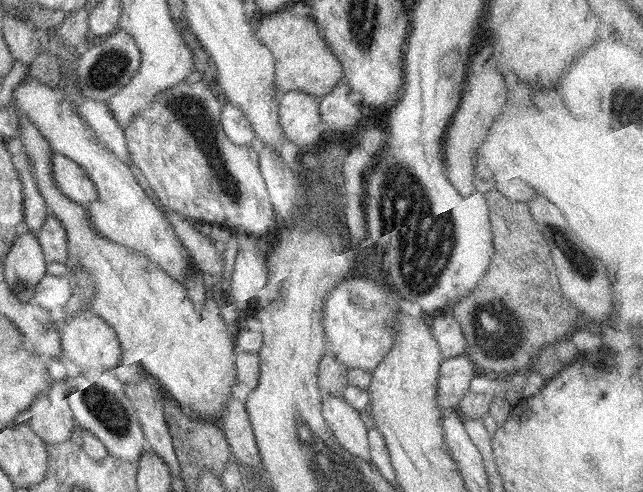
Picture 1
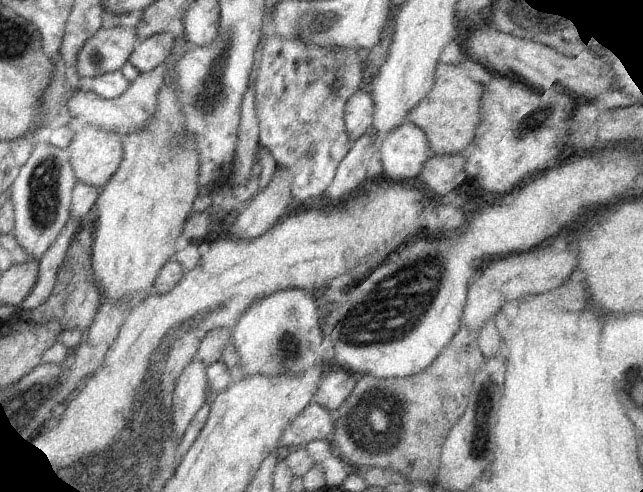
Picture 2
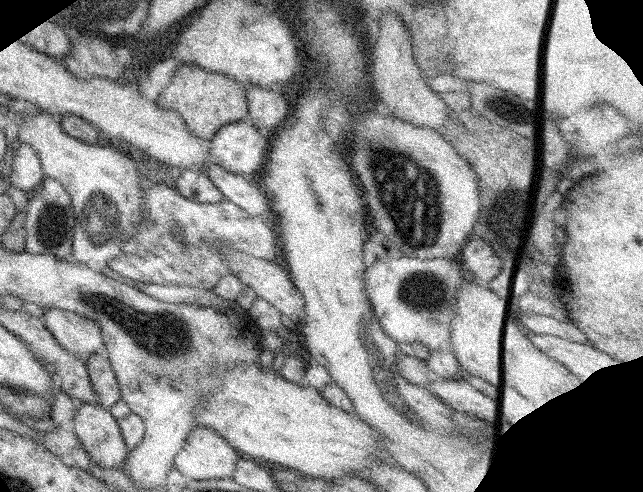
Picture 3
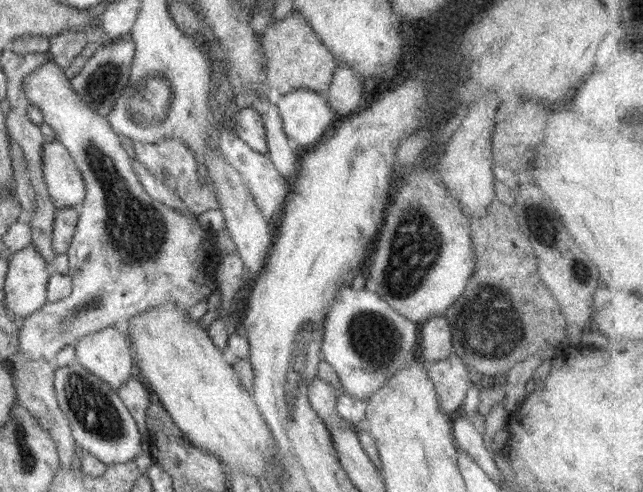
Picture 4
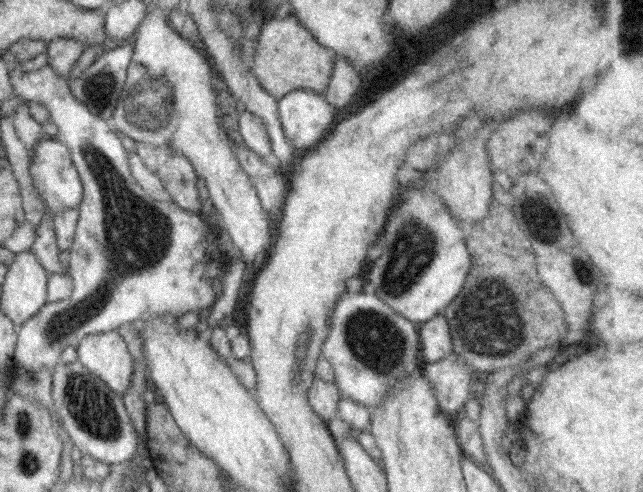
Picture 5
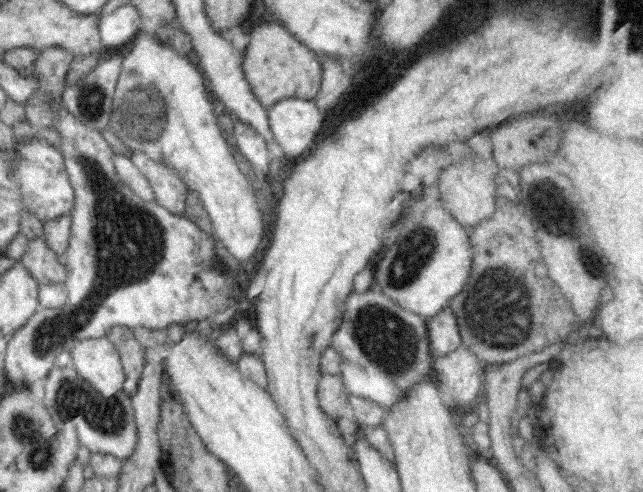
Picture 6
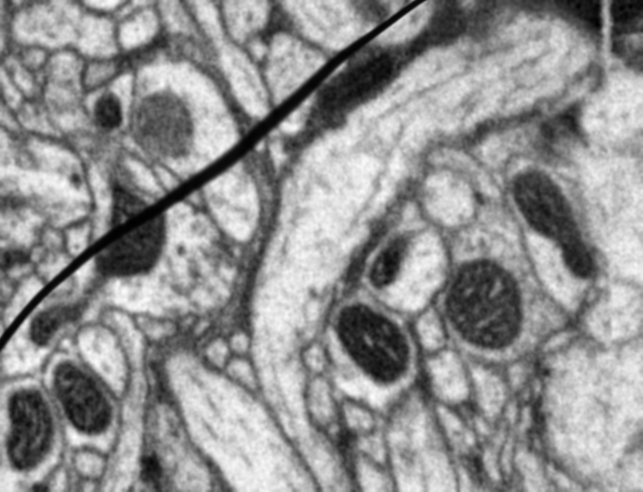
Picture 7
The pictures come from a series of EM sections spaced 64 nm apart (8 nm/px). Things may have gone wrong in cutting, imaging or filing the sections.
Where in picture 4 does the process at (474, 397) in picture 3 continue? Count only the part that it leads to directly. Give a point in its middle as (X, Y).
(357, 464)

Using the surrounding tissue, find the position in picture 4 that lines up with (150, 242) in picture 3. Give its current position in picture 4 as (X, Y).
(178, 143)

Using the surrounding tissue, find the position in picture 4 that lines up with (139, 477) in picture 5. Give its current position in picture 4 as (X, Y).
(139, 477)

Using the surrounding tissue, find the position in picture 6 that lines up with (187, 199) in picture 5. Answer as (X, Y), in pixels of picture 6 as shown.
(179, 205)

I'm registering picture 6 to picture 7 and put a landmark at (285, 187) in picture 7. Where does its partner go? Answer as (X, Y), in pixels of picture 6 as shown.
(287, 205)

